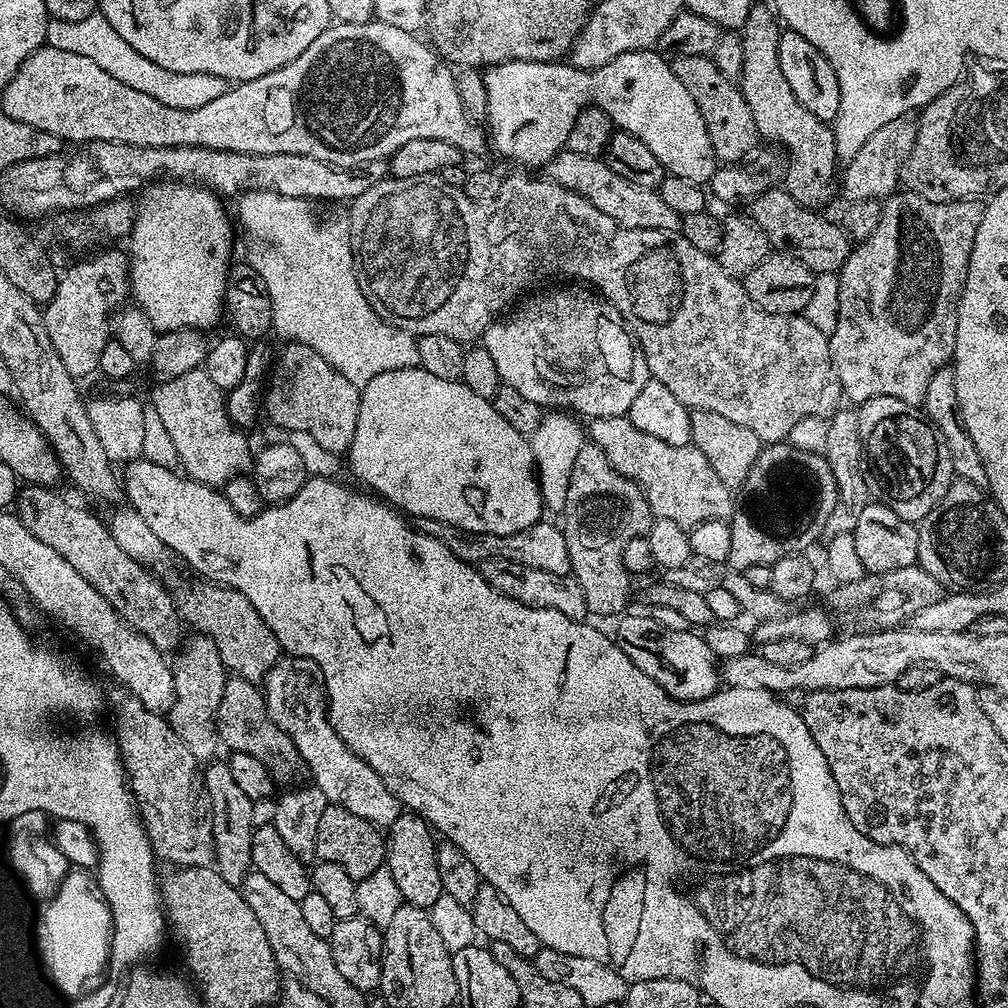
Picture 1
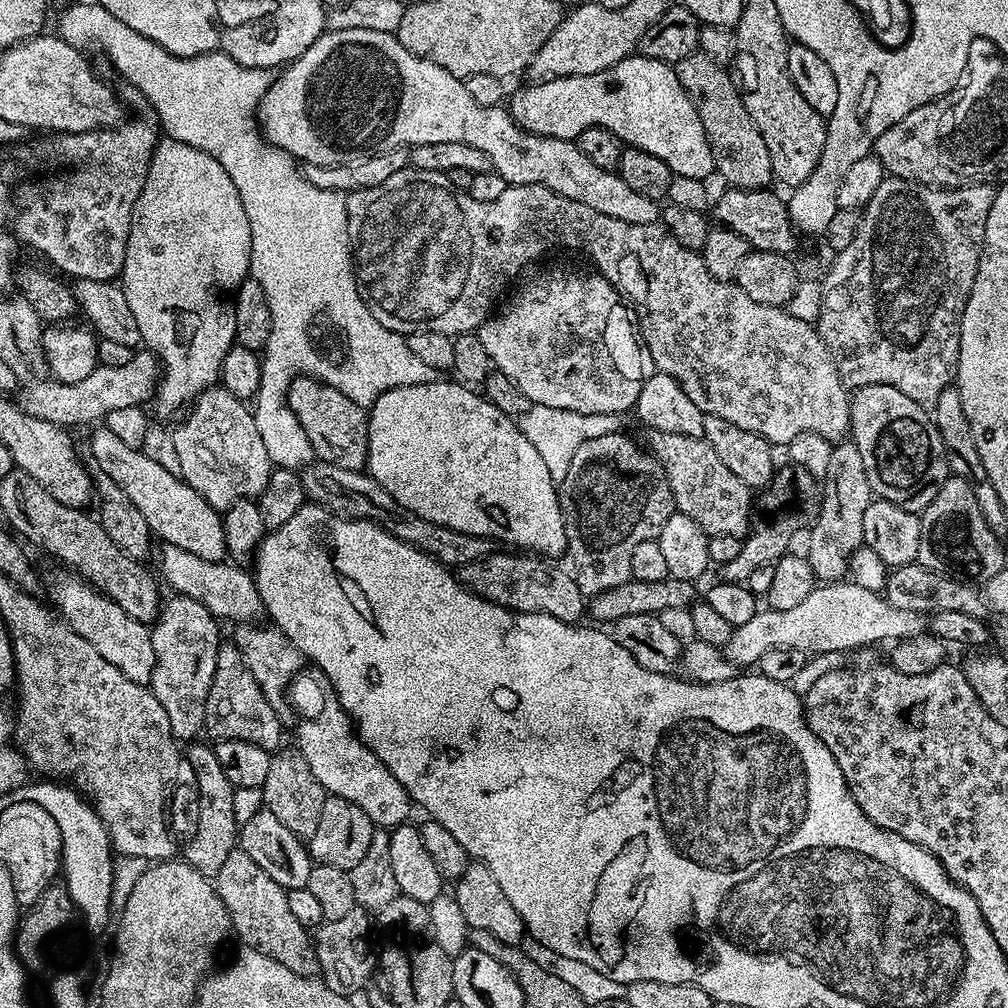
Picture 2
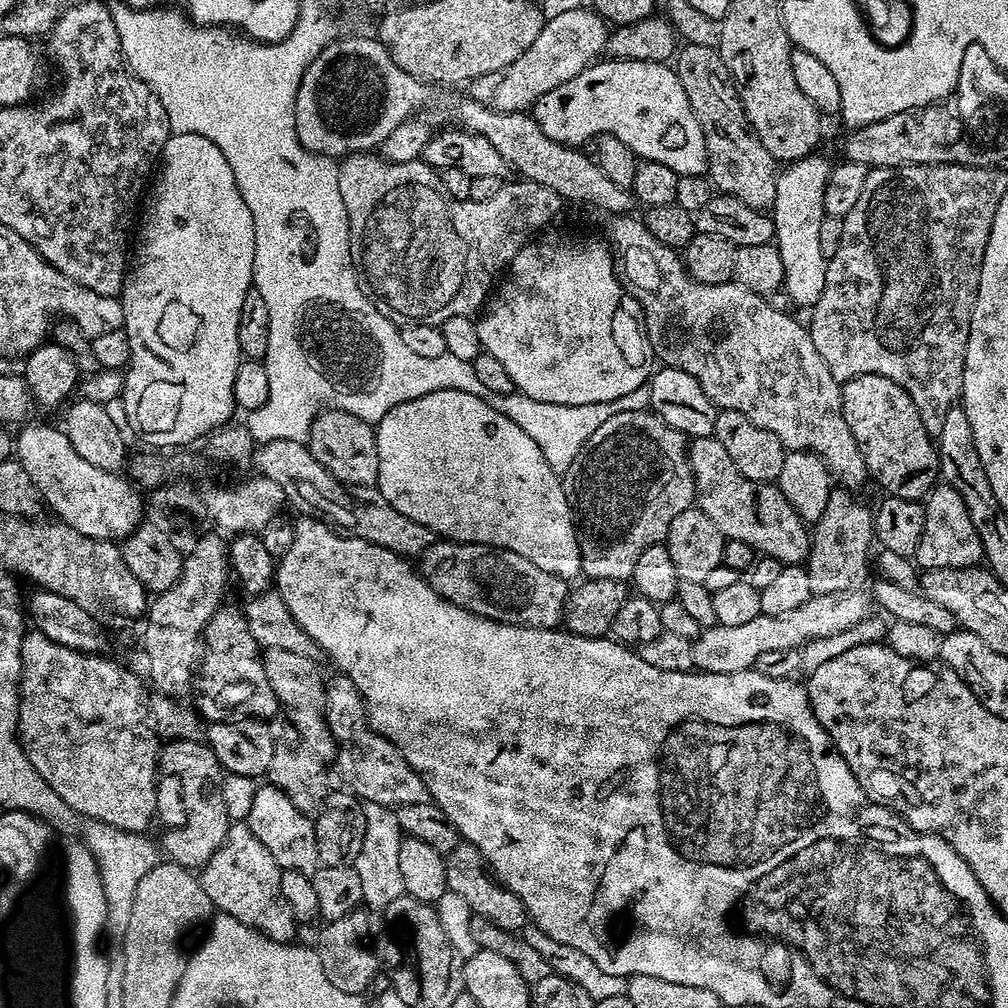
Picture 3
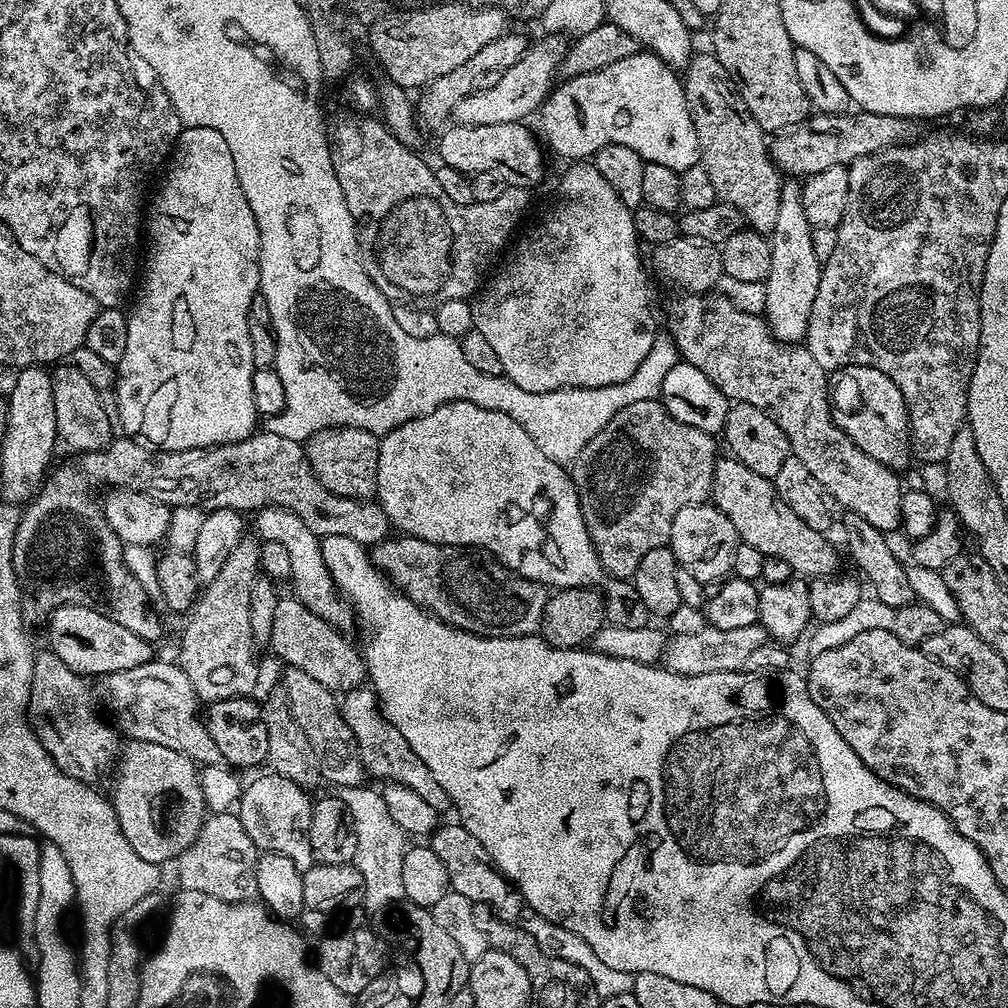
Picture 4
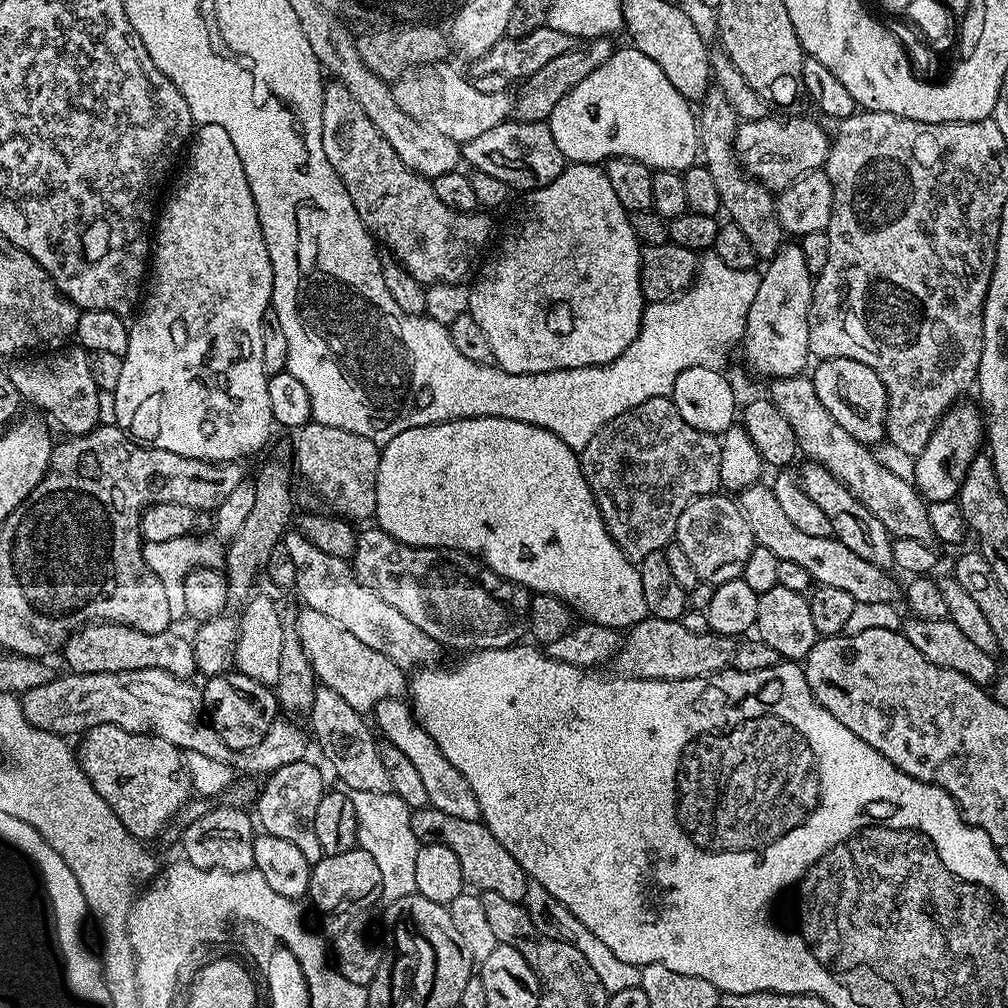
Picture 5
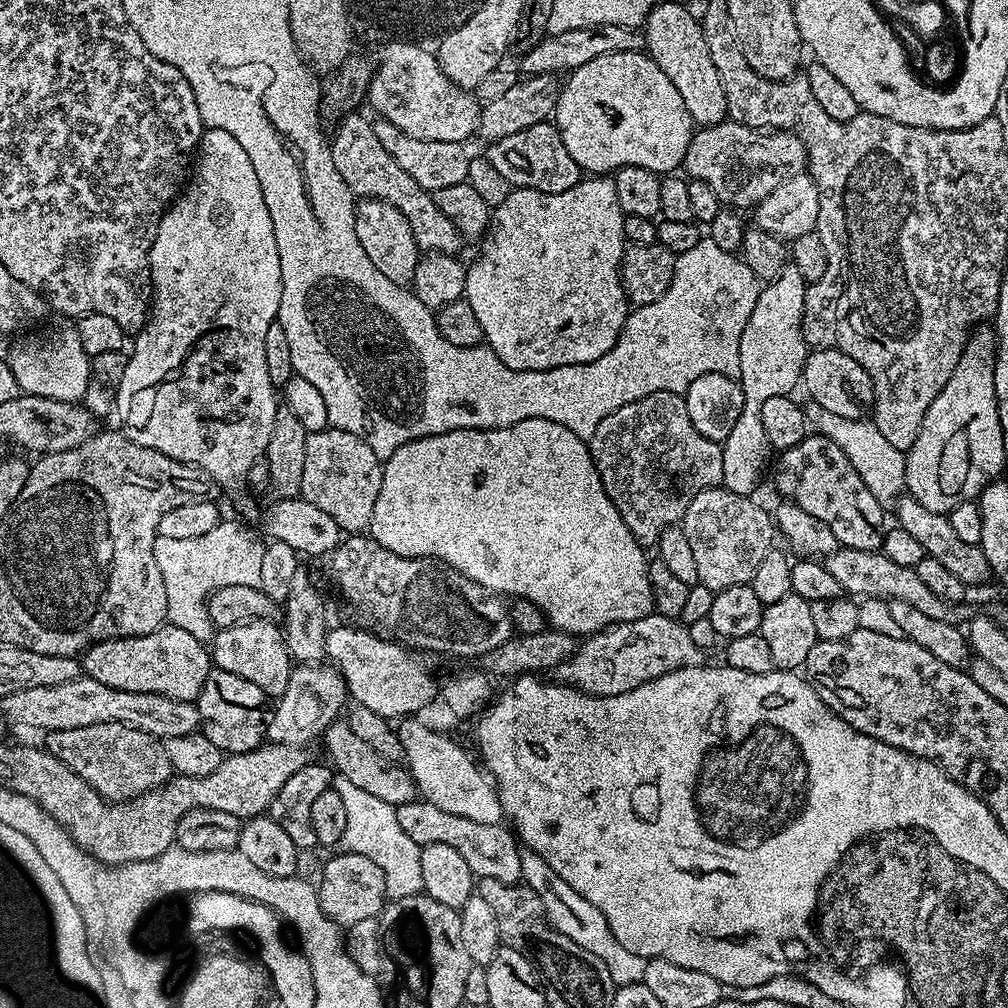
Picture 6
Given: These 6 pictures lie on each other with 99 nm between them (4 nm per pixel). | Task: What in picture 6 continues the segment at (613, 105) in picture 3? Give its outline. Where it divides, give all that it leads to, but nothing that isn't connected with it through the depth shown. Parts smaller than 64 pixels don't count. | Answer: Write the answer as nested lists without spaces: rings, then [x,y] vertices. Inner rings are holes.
[[[644,52],[602,54],[602,58],[578,66],[563,81],[554,123],[562,142],[566,142],[566,150],[570,150],[570,158],[574,158],[588,174],[612,174],[617,168],[626,166],[642,166],[657,174],[675,173],[683,165],[694,131],[690,110],[686,110],[682,94],[678,94],[674,82],[670,82],[651,56]]]

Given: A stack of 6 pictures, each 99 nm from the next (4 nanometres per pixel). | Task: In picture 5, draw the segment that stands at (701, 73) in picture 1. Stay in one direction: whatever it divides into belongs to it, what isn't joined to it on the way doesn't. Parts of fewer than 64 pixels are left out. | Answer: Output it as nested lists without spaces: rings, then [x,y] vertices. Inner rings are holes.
[[[719,90],[708,91],[698,104],[698,148],[702,153],[702,163],[710,170],[714,183],[718,186],[720,207],[729,212],[731,223],[746,234],[754,254],[761,261],[767,262],[778,254],[785,243],[786,233],[780,227],[776,217],[776,201],[773,193],[765,184],[759,184],[745,172],[736,160],[736,151],[732,143],[736,137],[738,117],[730,102],[726,102],[726,94]]]

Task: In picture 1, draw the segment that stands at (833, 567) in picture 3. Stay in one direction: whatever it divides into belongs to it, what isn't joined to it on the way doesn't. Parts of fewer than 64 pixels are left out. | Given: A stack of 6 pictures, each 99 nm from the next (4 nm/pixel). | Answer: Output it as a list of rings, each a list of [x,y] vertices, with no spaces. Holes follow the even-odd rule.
[[[844,406],[827,417],[826,446],[823,450],[825,462],[830,466],[836,483],[836,501],[834,510],[830,510],[830,518],[826,518],[824,532],[835,534],[837,532],[850,532],[858,526],[858,514],[866,510],[870,503],[870,480],[860,467],[865,467],[864,447],[860,437],[860,414],[851,407]]]

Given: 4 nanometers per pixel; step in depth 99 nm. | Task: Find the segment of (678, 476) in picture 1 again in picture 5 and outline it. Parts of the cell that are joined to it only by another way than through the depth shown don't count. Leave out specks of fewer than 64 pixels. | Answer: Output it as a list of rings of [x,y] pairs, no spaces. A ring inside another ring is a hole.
[[[761,482],[751,484],[749,488],[739,493],[738,503],[750,530],[754,534],[757,545],[771,550],[780,561],[794,562],[810,574],[810,578],[819,587],[834,586],[834,590],[846,590],[850,598],[854,598],[857,605],[864,604],[892,604],[902,596],[901,585],[896,585],[896,580],[891,571],[874,566],[866,562],[866,558],[858,558],[850,546],[846,546],[835,536],[817,538],[815,534],[806,534],[786,518],[782,506],[778,506],[778,498],[774,498],[771,487]]]

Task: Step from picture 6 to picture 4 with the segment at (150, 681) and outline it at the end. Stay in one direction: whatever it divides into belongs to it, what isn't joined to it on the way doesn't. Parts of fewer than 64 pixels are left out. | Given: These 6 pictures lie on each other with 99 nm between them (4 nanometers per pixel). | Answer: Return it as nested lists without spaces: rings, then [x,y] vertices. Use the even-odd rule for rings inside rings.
[[[64,604],[51,609],[49,616],[52,617],[48,620],[47,647],[80,676],[107,678],[118,670],[134,670],[134,666],[142,666],[154,658],[149,641],[138,638],[134,630],[126,630],[126,626],[114,622],[114,618],[98,614],[94,606]]]

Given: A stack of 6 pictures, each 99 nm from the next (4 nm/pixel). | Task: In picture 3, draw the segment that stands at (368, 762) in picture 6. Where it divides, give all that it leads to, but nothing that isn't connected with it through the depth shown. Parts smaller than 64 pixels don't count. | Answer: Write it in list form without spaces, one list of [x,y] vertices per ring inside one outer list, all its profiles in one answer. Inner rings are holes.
[[[267,649],[262,656],[266,678],[270,682],[270,690],[274,690],[276,703],[282,709],[283,715],[293,724],[310,748],[311,754],[321,762],[332,762],[336,758],[336,740],[324,719],[325,677],[320,677],[316,669],[316,660],[311,656],[294,654],[291,650]]]

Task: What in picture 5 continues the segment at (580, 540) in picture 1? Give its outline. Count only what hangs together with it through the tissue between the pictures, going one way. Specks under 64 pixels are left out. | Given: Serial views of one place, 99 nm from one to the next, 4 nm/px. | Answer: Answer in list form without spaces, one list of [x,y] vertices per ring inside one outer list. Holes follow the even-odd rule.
[[[666,396],[650,398],[634,410],[618,414],[590,442],[579,449],[580,469],[596,499],[596,505],[610,538],[626,554],[626,558],[638,562],[646,554],[663,552],[676,538],[676,527],[682,510],[690,502],[713,495],[720,488],[722,454],[717,437],[702,430],[694,430]]]

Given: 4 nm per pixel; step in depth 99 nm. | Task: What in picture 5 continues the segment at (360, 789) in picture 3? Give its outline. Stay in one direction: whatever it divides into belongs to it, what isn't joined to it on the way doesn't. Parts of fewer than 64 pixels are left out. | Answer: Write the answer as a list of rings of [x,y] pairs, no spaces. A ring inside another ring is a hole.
[[[397,698],[378,702],[374,709],[375,716],[377,724],[375,724],[375,727],[378,729],[378,732],[378,727],[380,727],[380,732],[384,735],[383,739],[387,743],[396,746],[402,754],[406,754],[406,758],[410,758],[410,762],[414,762],[414,767],[418,769],[418,775],[422,777],[422,786],[426,786],[428,803],[431,807],[442,810],[442,814],[450,814],[454,818],[480,820],[480,807],[478,806],[478,800],[474,798],[474,792],[470,790],[470,782],[466,782],[464,776],[458,774],[458,770],[454,770],[454,766],[450,766],[450,762],[446,762],[446,756],[442,754],[442,750],[438,750],[438,746],[434,740],[426,734],[424,727],[412,715],[411,707],[403,699]]]

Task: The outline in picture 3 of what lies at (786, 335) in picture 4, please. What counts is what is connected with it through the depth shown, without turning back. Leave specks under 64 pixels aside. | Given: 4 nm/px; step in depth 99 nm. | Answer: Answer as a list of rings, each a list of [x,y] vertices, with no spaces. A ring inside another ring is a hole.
[[[793,160],[791,162],[785,163],[783,167],[777,171],[776,174],[776,189],[774,190],[774,202],[770,209],[770,215],[772,221],[774,222],[774,230],[776,235],[774,237],[774,243],[777,250],[782,254],[782,266],[784,267],[784,286],[782,292],[784,296],[787,297],[792,304],[808,304],[807,306],[814,306],[818,302],[818,298],[822,298],[822,290],[826,286],[826,270],[828,269],[828,260],[822,254],[822,249],[818,243],[818,229],[822,227],[822,222],[826,215],[824,210],[824,190],[825,186],[828,184],[828,179],[832,173],[833,165],[829,164],[808,164],[812,162],[805,162],[804,160]]]

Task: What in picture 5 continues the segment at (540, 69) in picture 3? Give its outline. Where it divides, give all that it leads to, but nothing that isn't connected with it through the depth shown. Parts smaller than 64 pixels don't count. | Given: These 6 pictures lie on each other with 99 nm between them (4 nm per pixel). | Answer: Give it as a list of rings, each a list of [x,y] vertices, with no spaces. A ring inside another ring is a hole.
[[[446,63],[421,66],[401,75],[392,84],[394,102],[398,102],[398,106],[410,114],[410,118],[426,126],[434,126],[434,130],[439,130],[441,134],[446,134],[446,138],[454,138],[457,142],[478,138],[478,134],[509,119],[514,110],[514,100],[508,92],[482,94],[482,90],[478,90],[467,75],[464,77],[458,69]]]

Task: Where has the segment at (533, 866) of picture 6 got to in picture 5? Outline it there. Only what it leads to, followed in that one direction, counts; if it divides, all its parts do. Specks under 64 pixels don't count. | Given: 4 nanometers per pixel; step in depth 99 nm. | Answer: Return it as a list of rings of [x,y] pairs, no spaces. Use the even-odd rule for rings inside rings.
[[[529,883],[522,903],[527,908],[534,926],[543,936],[574,946],[574,950],[578,950],[582,958],[590,962],[594,974],[598,974],[598,982],[602,982],[608,993],[640,987],[640,968],[630,962],[622,962],[622,958],[614,958],[613,952],[599,938],[594,938],[594,934],[586,930],[586,926],[582,926],[582,922],[578,922],[574,914],[570,914],[570,910],[566,910],[566,906],[562,906],[562,902],[558,902],[558,898],[551,896],[542,885]]]

